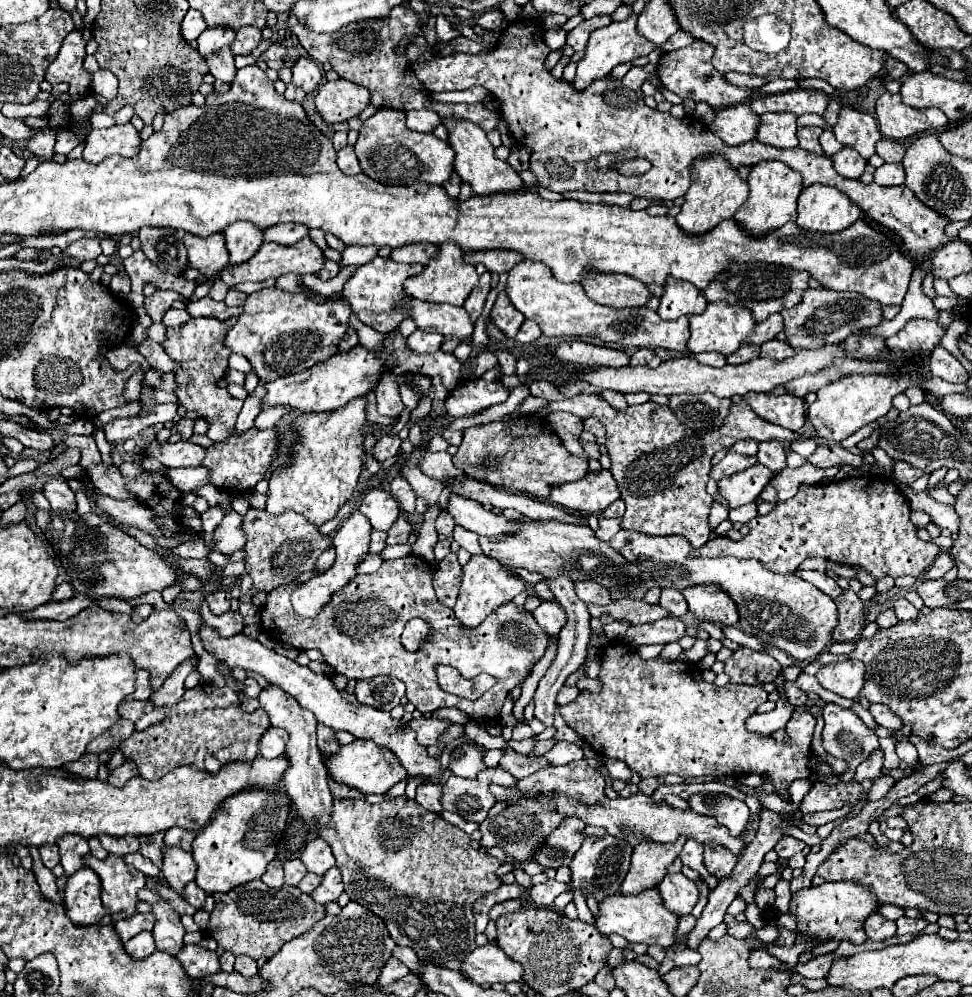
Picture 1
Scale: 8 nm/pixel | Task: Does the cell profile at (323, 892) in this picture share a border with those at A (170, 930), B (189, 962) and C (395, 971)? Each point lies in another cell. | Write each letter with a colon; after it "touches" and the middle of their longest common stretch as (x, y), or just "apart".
A: apart
B: apart
C: apart

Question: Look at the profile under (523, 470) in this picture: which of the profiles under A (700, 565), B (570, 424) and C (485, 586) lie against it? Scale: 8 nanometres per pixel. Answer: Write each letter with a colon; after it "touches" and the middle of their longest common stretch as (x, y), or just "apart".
A: apart
B: touches (562, 442)
C: apart

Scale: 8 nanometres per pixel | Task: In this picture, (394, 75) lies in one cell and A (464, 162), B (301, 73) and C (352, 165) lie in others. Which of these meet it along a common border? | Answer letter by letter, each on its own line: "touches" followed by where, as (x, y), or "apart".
A: touches (467, 121)
B: touches (315, 61)
C: apart

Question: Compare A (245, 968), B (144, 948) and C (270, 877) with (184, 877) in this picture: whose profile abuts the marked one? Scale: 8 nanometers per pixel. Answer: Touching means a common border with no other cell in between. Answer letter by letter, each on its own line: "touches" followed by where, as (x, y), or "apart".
A: apart
B: apart
C: apart

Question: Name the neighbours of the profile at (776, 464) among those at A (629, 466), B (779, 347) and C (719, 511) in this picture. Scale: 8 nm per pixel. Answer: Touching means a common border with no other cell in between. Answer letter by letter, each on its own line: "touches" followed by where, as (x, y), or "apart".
A: touches (772, 440)
B: apart
C: apart

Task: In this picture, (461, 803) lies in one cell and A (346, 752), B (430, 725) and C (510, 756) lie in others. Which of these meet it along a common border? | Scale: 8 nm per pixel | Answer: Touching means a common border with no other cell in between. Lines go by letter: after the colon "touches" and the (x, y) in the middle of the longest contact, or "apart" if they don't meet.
A: apart
B: apart
C: touches (508, 772)

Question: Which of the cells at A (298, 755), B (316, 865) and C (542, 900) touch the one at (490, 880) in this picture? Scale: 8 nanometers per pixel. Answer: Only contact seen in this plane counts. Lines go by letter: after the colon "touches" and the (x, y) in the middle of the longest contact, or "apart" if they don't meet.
A: touches (329, 818)
B: touches (330, 847)
C: apart

